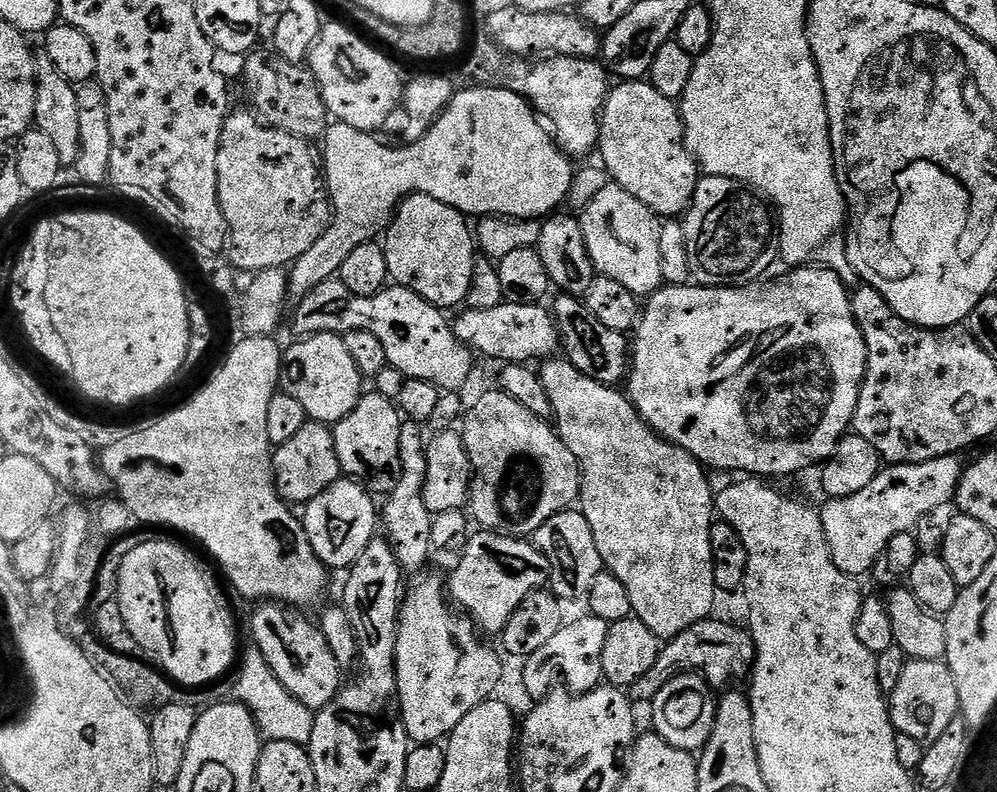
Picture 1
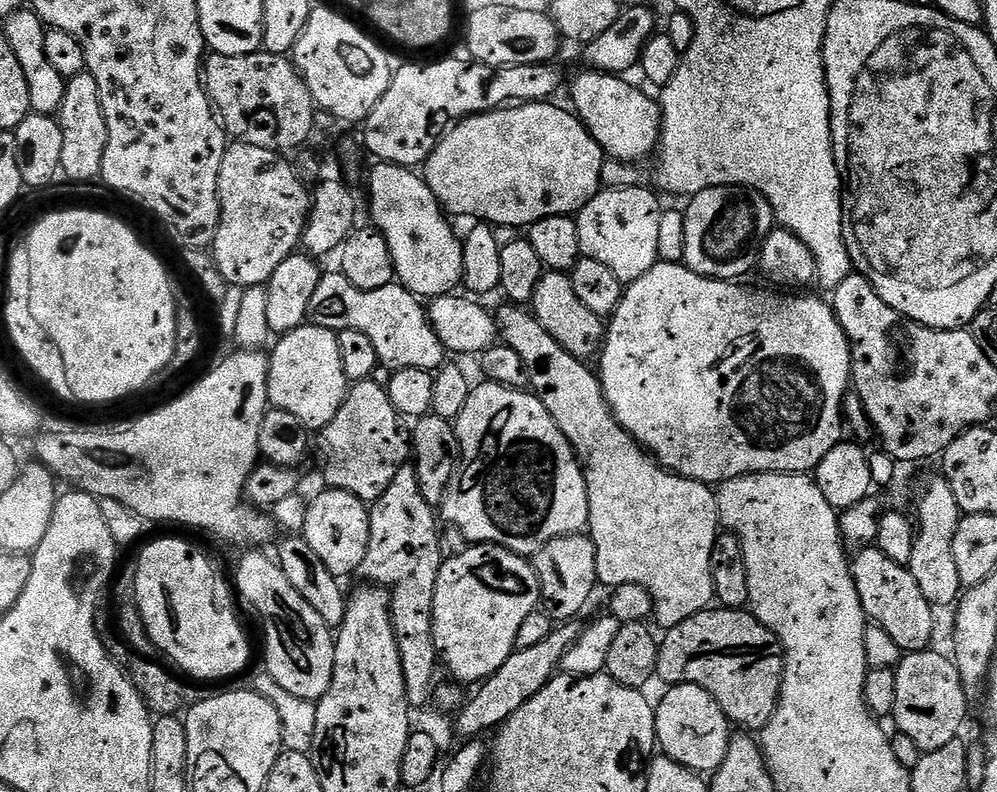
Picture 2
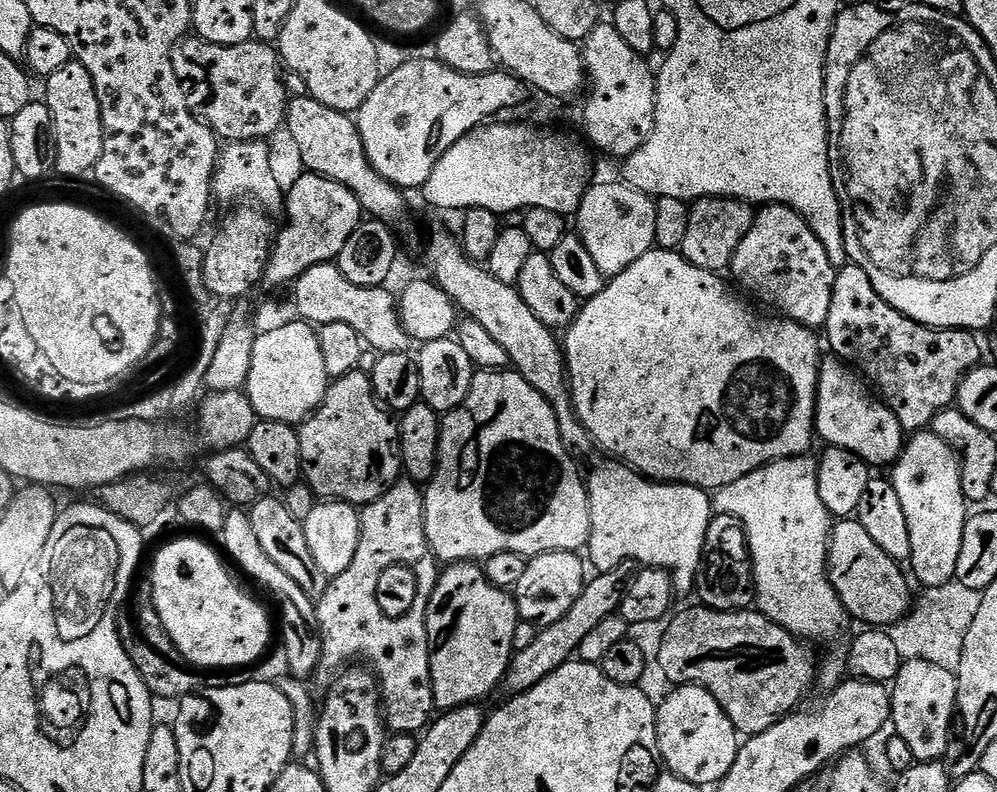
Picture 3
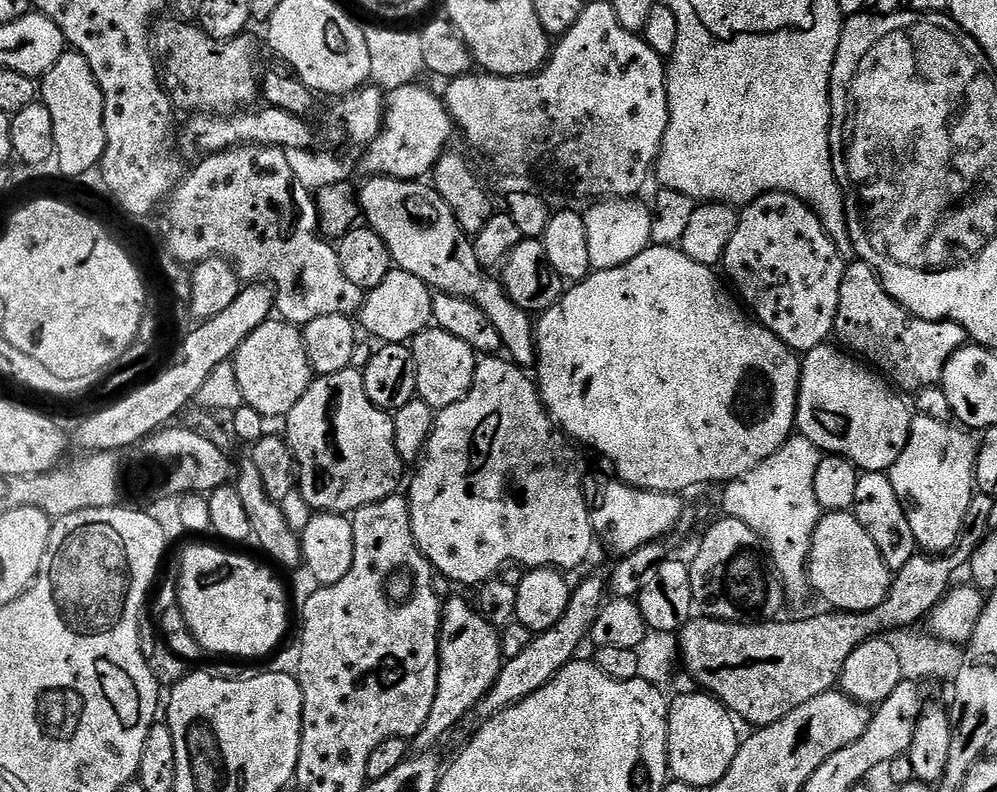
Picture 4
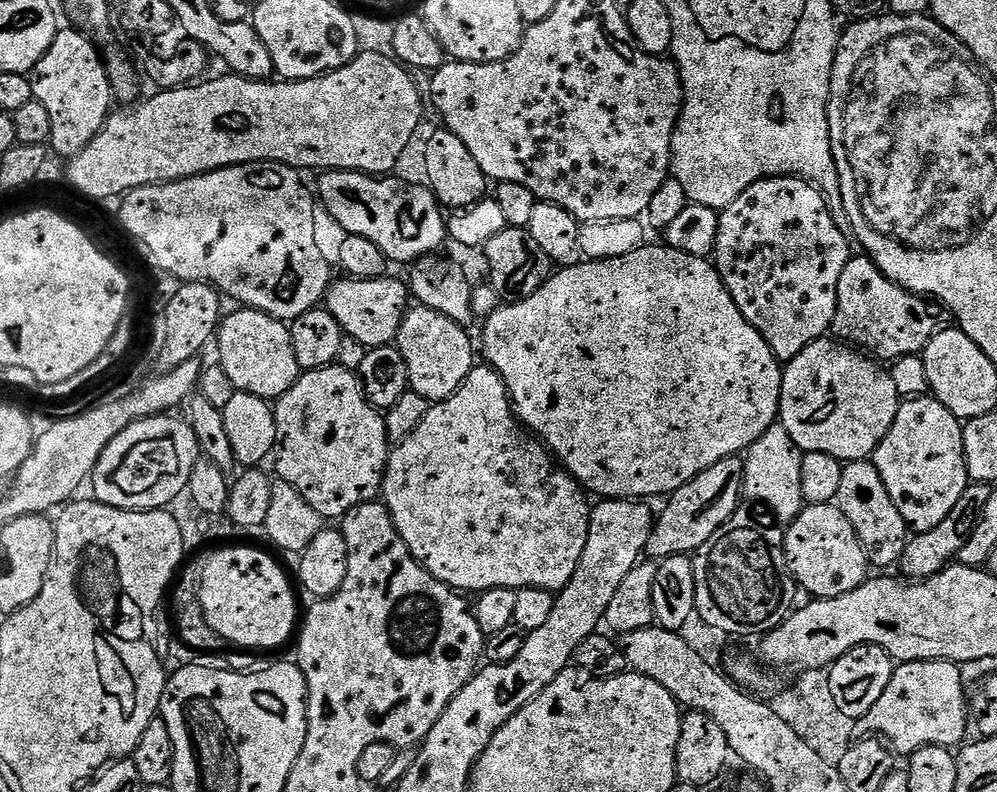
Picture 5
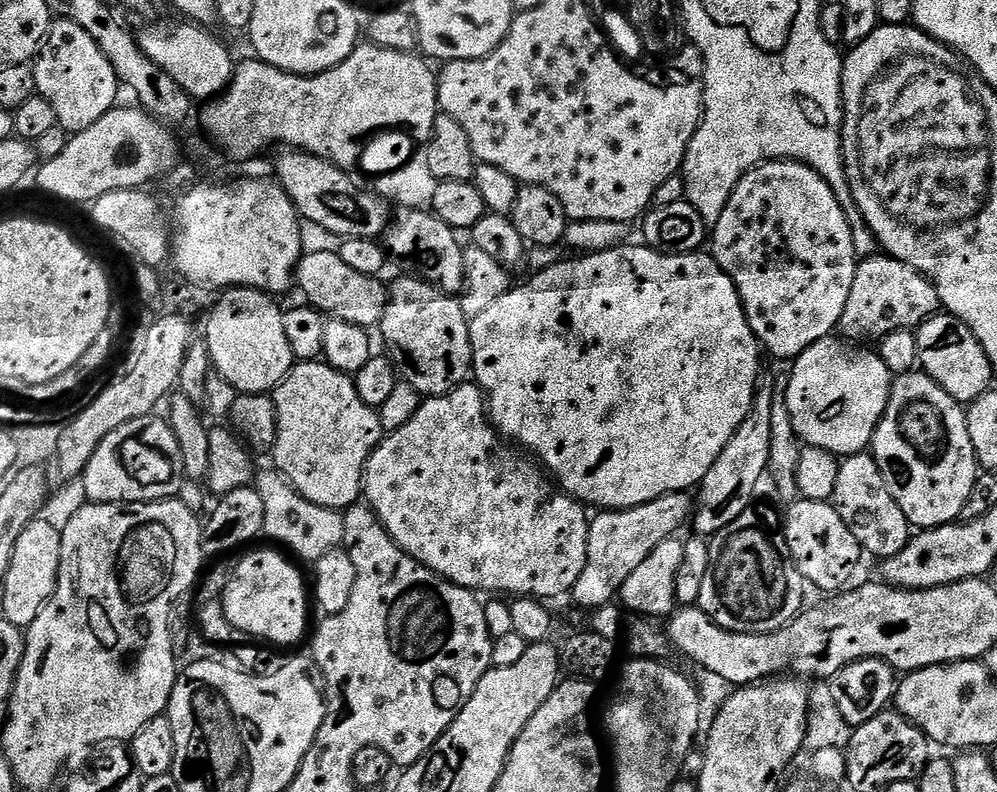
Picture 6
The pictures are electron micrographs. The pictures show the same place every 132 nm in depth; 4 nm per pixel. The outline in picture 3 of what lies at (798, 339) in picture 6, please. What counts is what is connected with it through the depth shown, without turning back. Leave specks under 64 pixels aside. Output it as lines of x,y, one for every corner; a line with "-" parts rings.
769,204
761,207
759,211
753,215
752,225
746,234
746,238
742,238
742,242
738,242
738,250
734,254
730,265
730,273
749,292
752,296
757,296
764,304
769,304
772,308
777,308
781,317
787,318
813,330
820,330
828,323
828,315
830,314
830,298
834,294
834,282
836,281
837,268
830,262
830,258
826,254
826,246
822,246
822,242
818,242
818,238
814,234
814,230
810,230
810,226
806,223
793,208
787,208
785,204

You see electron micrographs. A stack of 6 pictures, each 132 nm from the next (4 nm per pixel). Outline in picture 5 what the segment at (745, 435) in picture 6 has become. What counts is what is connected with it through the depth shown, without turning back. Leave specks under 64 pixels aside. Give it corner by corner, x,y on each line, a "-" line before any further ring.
727,456
714,466
702,470
686,486
667,497
664,513
655,517
652,537
648,539
647,555
653,561
671,556
694,554
741,507
744,490
744,462
740,456

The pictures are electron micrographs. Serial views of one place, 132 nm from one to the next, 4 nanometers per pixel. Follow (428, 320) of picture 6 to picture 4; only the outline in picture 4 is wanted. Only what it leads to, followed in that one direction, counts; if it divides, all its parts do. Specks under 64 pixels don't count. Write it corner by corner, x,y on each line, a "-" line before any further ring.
429,326
410,341
412,361
416,367
416,394
433,410
454,406
470,390
476,373
477,353
462,338
446,334
446,330

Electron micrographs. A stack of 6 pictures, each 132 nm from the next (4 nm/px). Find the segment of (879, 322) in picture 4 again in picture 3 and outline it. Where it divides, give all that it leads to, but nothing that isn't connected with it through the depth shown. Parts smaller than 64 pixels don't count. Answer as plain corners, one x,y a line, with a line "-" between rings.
851,262
836,273
827,332
833,353
867,377
908,434
925,431
939,412
953,407
965,374
981,363
979,339
973,333
963,328
928,328
906,318
874,290
866,270

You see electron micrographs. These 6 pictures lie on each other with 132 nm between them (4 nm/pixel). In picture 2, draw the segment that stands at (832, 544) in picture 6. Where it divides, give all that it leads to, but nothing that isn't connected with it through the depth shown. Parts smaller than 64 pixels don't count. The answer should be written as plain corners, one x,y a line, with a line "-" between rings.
864,546
850,560
850,569
858,598
862,602
865,617
877,624
894,642
898,642
901,653
925,651
931,645
932,621
934,606
922,594
914,574
905,565
886,558
875,546

